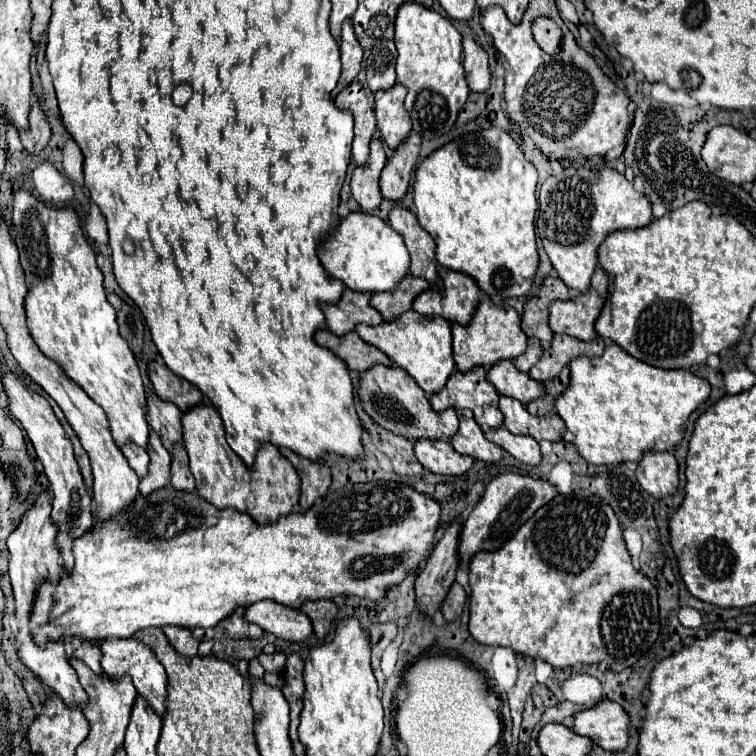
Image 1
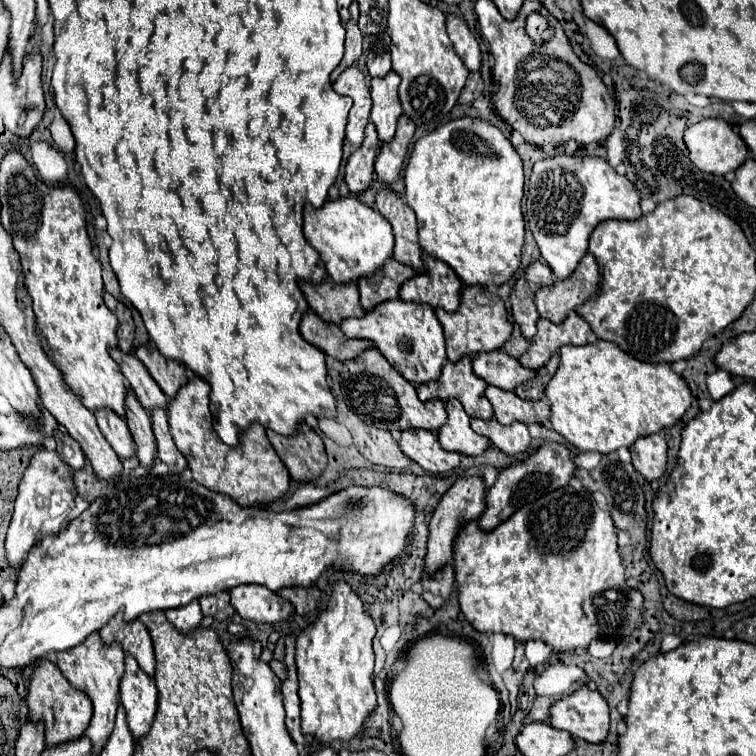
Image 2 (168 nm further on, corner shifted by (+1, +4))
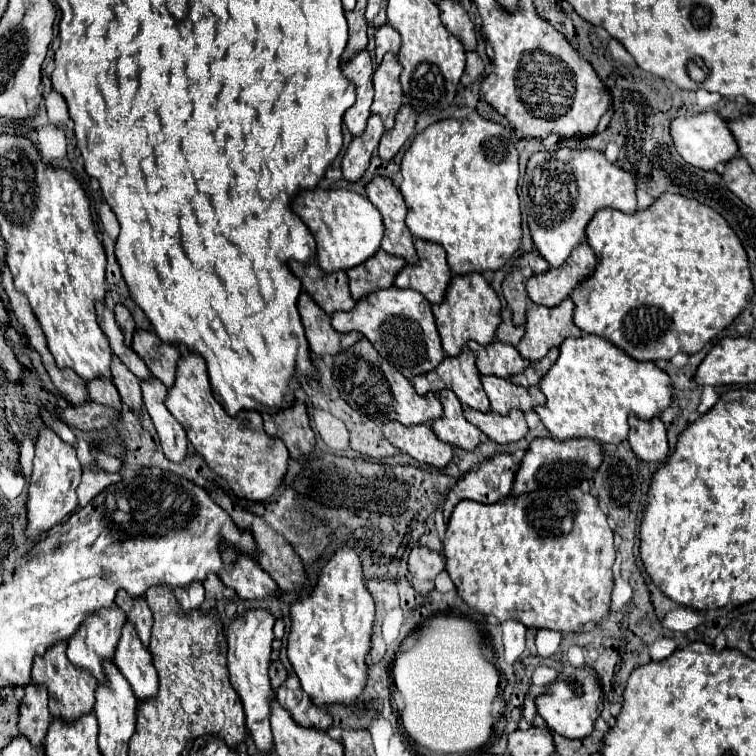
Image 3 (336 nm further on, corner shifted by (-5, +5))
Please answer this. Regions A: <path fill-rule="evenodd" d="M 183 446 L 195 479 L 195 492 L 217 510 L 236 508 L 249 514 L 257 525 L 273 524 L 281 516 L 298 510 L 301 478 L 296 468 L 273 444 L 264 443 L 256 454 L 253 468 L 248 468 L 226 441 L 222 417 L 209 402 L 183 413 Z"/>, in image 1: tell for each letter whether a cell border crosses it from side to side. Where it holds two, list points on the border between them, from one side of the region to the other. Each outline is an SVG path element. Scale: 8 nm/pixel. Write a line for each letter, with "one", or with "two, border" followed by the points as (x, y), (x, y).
A: one

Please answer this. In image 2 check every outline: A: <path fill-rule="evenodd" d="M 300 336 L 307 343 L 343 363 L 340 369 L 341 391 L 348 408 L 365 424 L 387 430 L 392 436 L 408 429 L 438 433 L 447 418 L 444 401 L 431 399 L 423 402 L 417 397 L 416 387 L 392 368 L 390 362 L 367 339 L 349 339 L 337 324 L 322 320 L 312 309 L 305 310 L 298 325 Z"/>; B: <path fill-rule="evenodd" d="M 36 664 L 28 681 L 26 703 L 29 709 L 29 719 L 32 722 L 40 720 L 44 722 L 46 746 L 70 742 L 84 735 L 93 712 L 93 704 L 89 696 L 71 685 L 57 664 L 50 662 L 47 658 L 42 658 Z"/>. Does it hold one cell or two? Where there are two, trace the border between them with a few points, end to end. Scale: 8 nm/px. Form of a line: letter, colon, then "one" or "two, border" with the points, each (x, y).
A: two, border (373, 347), (368, 347), (353, 358), (342, 362)
B: one

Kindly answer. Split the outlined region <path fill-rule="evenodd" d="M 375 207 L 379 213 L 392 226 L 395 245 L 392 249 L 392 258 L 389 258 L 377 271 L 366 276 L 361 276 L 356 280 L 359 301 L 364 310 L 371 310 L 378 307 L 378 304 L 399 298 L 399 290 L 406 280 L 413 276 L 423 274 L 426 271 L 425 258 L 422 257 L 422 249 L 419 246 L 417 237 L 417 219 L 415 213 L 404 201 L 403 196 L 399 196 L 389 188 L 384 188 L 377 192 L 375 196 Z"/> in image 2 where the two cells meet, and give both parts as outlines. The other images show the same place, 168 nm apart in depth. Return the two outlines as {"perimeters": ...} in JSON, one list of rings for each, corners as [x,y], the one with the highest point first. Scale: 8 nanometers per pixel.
{"perimeters":[[[[389,188],[377,192],[375,207],[392,226],[395,245],[392,259],[413,268],[416,275],[426,271],[425,258],[417,237],[417,219],[415,213],[399,196]]],[[[389,258],[377,271],[356,280],[361,307],[367,311],[399,298],[402,284],[413,276],[416,276],[413,268]]]]}

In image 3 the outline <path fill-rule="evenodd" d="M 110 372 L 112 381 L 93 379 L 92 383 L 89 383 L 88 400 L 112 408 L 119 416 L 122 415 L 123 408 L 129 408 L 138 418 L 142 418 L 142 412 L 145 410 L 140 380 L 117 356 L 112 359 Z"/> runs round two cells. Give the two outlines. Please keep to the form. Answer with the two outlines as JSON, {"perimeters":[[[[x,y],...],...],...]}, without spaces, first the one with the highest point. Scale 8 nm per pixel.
{"perimeters":[[[[114,356],[110,366],[113,385],[119,391],[121,402],[126,408],[135,412],[138,418],[142,418],[144,412],[143,395],[140,380],[131,373],[121,360]]],[[[93,379],[92,383],[89,383],[88,388],[88,400],[98,403],[104,407],[112,408],[114,411],[122,415],[123,408],[125,408],[119,391],[112,381],[105,379]]]]}

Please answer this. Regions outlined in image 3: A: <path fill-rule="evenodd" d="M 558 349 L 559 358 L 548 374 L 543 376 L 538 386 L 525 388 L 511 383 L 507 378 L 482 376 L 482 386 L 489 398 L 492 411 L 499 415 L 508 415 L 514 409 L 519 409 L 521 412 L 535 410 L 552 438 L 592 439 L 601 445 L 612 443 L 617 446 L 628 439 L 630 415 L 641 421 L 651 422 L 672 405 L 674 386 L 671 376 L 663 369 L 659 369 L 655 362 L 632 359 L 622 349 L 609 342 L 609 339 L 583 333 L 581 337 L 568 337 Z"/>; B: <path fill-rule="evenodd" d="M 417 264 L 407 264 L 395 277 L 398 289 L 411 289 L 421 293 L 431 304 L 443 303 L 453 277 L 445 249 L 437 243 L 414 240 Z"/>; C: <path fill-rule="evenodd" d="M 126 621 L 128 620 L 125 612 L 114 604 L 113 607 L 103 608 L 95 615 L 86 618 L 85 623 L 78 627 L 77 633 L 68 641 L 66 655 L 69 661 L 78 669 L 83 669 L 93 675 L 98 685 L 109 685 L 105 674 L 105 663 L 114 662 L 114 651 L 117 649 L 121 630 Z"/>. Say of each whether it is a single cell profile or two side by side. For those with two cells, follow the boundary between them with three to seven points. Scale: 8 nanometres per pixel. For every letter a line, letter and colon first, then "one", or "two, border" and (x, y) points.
A: two, border (537, 386), (540, 388), (545, 401), (542, 405), (538, 405), (533, 409)
B: one
C: one

